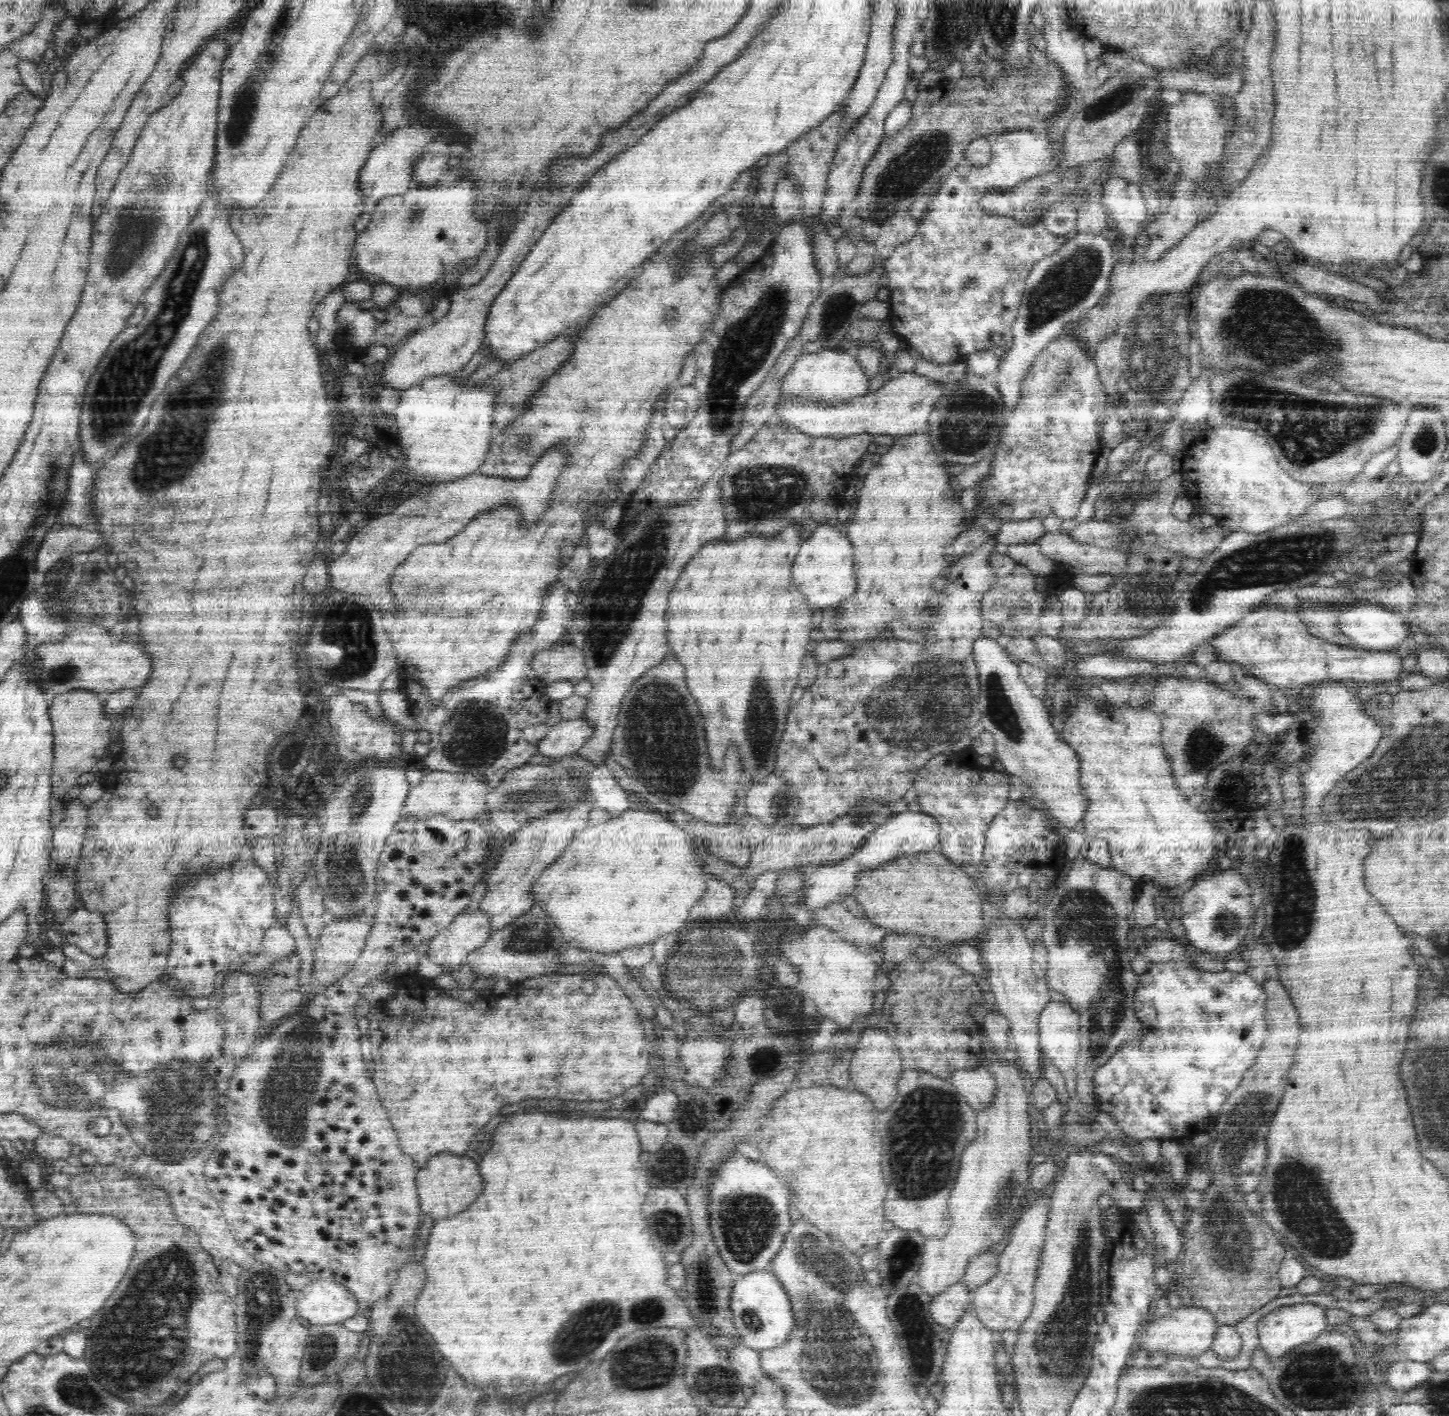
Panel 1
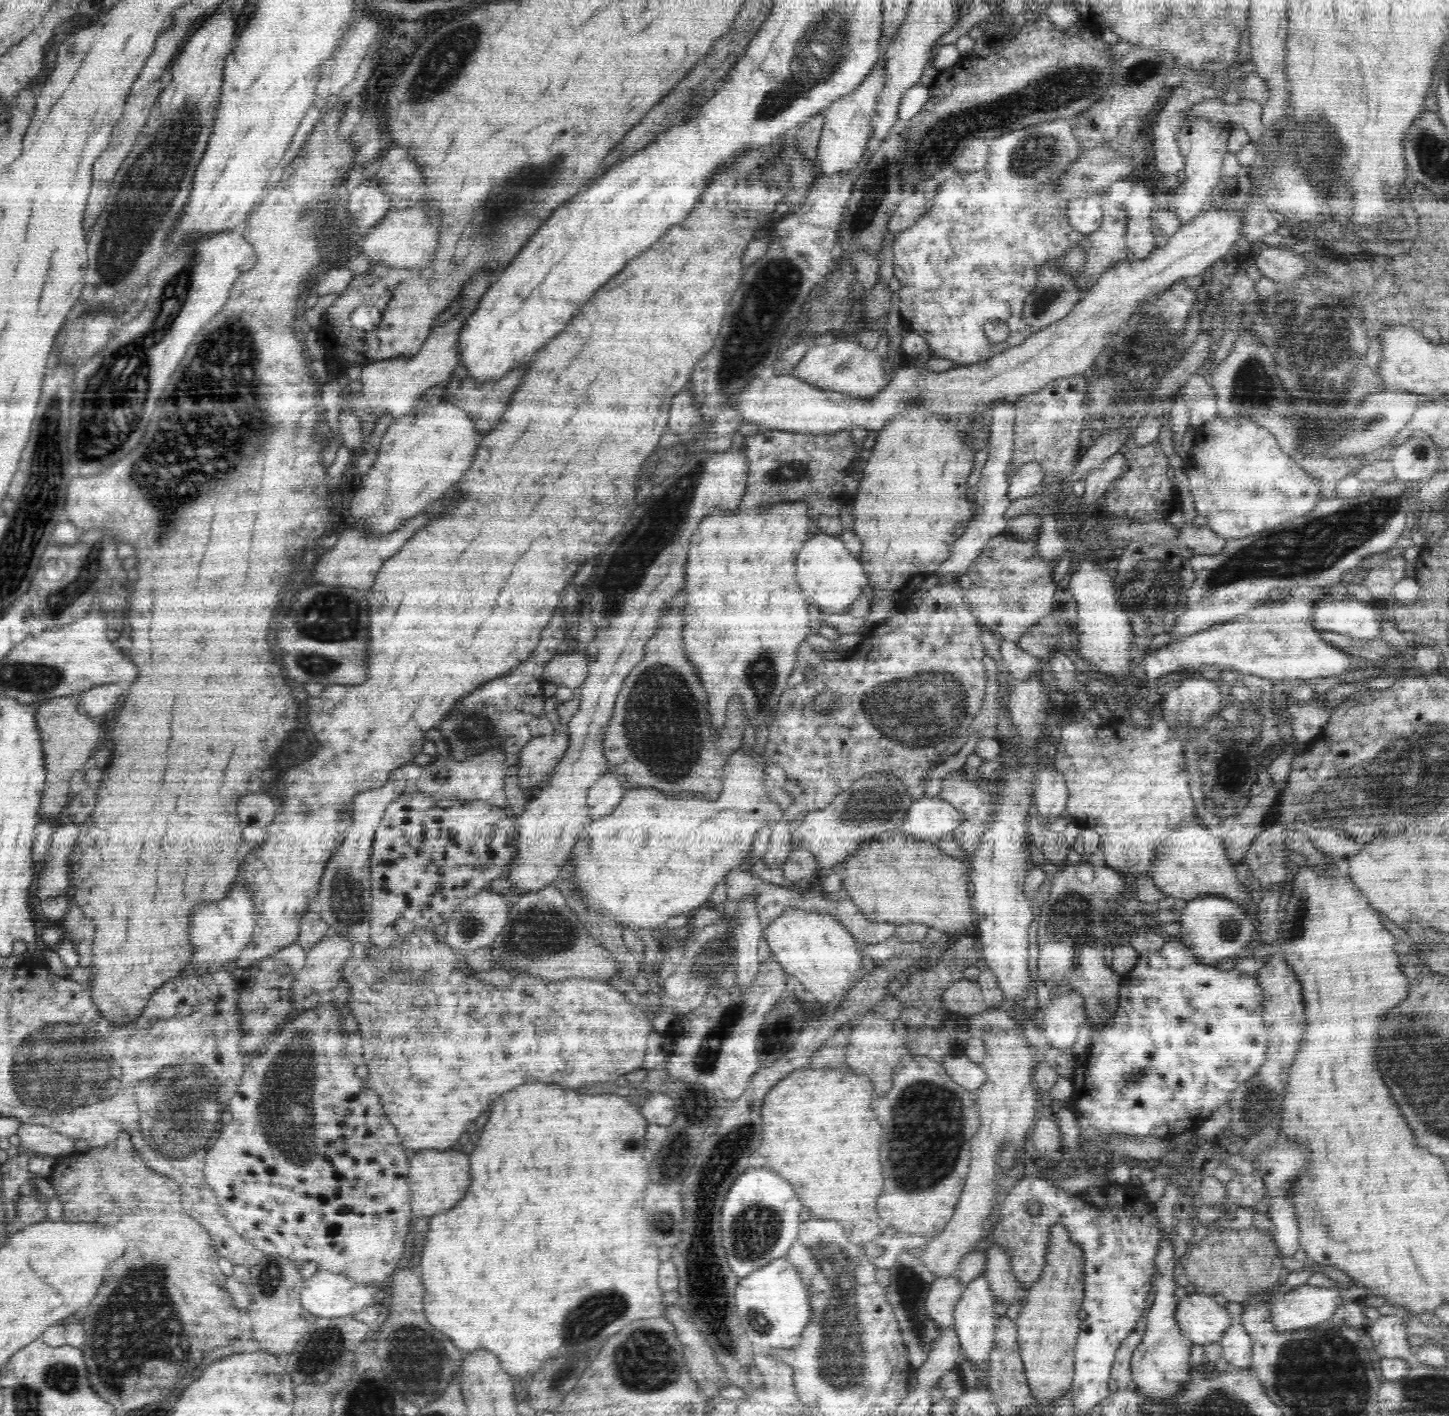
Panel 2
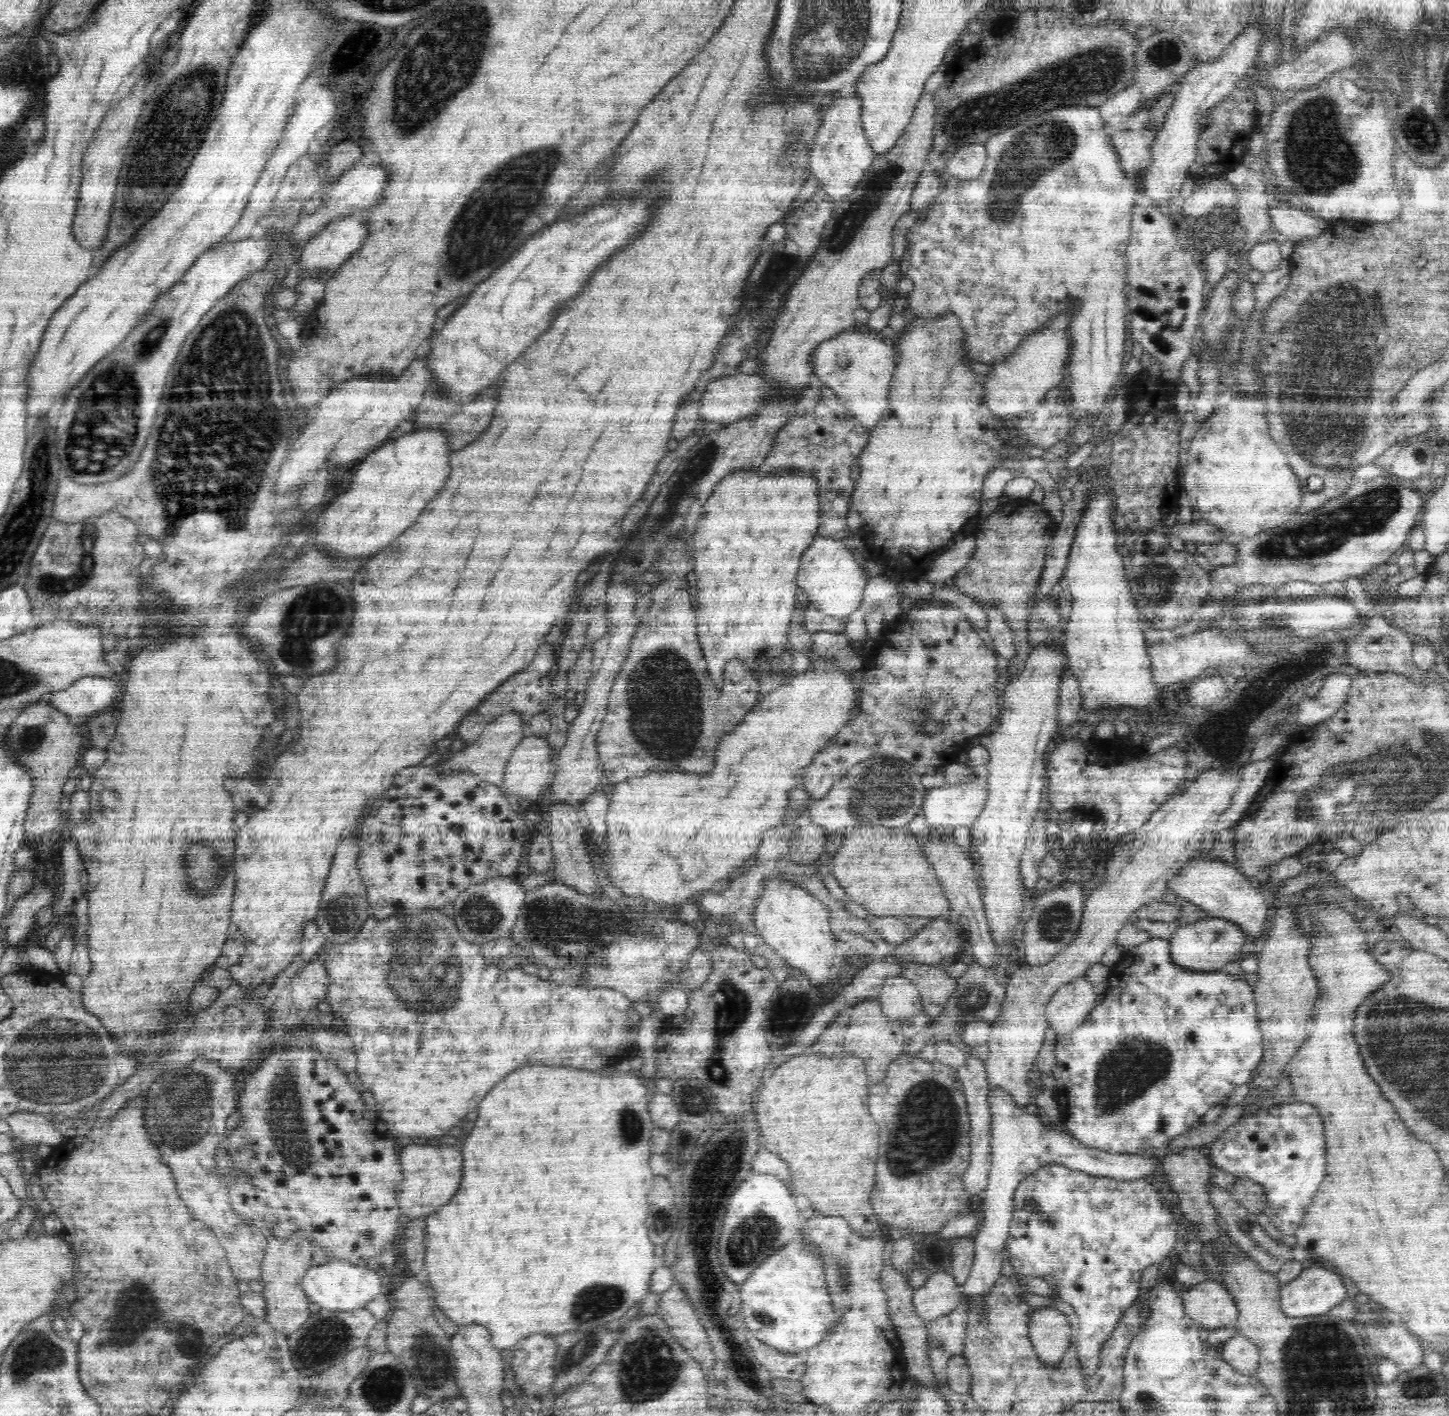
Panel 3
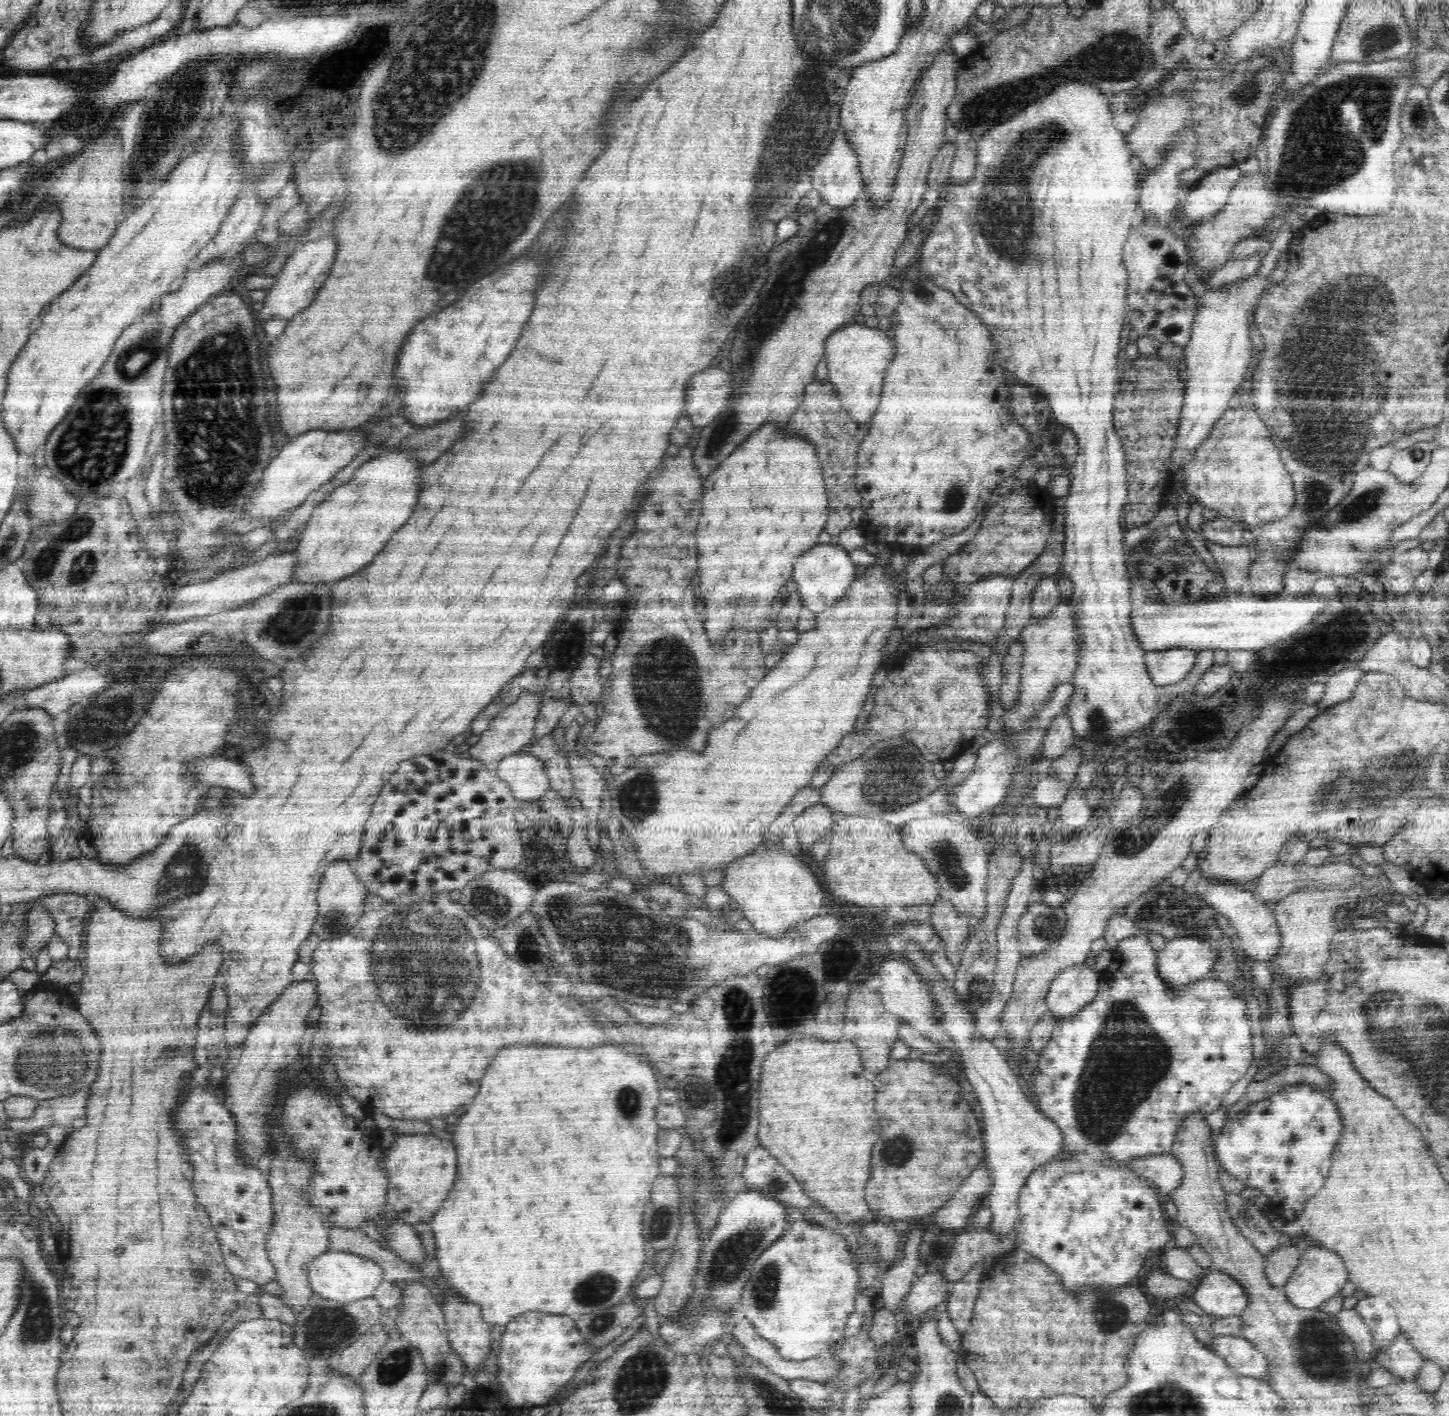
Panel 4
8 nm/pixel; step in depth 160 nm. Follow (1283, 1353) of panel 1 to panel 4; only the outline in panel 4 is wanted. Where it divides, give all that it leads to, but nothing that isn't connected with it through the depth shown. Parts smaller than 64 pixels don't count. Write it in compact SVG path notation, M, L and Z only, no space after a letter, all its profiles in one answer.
M1310 1245L1302 1251L1299 1264L1283 1289L1286 1298L1293 1306L1304 1309L1318 1309L1322 1302L1340 1295L1340 1290L1349 1281L1348 1271L1342 1258L1333 1250L1321 1246Z

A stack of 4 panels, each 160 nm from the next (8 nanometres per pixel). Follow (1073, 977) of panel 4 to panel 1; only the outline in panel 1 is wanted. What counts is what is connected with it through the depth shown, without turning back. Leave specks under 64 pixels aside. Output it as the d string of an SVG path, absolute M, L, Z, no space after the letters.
M1050 1002L1040 1014L1040 1018L1038 1018L1039 1032L1037 1042L1040 1044L1041 1050L1063 1074L1067 1092L1070 1095L1076 1094L1075 1068L1076 1064L1078 1064L1081 1043L1080 1036L1082 1034L1080 1017L1081 1015L1077 1011L1074 1011L1068 1003Z

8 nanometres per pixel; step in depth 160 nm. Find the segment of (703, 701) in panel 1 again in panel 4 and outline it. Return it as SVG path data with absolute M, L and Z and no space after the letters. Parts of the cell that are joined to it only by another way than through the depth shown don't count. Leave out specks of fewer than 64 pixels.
M762 426L762 430L754 432L734 454L730 454L730 458L726 458L722 462L722 466L710 474L710 478L706 478L703 481L704 494L702 496L702 516L700 516L700 526L698 526L698 532L696 532L696 538L698 538L698 576L700 576L700 592L702 592L702 600L704 600L704 612L706 612L706 634L710 638L710 642L714 644L720 644L720 640L724 640L728 636L730 630L740 630L740 628L746 628L750 632L764 632L768 626L770 626L770 618L772 618L772 602L780 596L780 588L792 578L792 568L798 560L800 554L804 554L806 550L810 550L812 546L818 544L818 536L820 536L820 542L824 538L824 531L826 522L829 518L829 497L826 494L825 477L823 472L823 466L818 459L818 454L814 445L810 441L806 441L801 436L793 436L793 434L787 434L785 430L782 430L784 434L776 434L774 432L774 426Z

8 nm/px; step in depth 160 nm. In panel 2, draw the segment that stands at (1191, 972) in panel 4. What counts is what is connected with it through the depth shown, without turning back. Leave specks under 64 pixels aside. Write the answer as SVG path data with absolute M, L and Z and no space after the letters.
M1202 896L1188 901L1186 907L1180 912L1179 920L1182 932L1178 940L1184 943L1198 961L1206 965L1215 966L1222 958L1238 958L1241 952L1255 943L1257 923L1244 907L1220 896Z

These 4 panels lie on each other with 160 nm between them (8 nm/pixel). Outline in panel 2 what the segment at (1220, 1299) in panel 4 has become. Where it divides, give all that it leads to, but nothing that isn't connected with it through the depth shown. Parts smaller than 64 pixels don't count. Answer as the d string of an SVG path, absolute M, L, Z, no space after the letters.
M1193 1292L1179 1301L1175 1312L1180 1330L1200 1347L1219 1342L1226 1329L1237 1323L1233 1317L1220 1299Z

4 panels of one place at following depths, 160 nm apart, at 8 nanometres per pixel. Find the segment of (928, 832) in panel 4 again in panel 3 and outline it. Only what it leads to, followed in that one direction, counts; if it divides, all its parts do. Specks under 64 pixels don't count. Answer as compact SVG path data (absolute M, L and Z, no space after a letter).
M936 829L931 830L931 833L934 839L925 843L922 851L943 887L946 899L950 904L950 917L953 920L960 916L968 918L970 934L966 936L966 942L973 946L975 960L978 960L984 968L995 970L998 954L996 954L995 943L988 932L988 920L986 920L984 905L982 905L982 890L978 884L978 865L974 864L973 856L968 856L962 847L954 843L949 832Z

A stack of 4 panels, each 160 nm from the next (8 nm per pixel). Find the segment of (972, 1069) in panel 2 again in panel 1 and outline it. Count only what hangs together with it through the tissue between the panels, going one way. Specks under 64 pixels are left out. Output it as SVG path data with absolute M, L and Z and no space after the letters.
M986 1064L972 1070L958 1070L954 1072L950 1081L976 1114L994 1100L996 1081L986 1068Z

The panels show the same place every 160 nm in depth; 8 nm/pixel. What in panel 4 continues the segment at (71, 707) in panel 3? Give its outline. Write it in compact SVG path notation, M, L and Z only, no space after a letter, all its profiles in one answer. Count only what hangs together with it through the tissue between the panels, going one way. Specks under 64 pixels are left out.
M96 666L72 671L60 680L26 691L26 708L44 709L52 716L58 716L74 704L85 705L92 697L103 694L110 680L112 678L100 675Z

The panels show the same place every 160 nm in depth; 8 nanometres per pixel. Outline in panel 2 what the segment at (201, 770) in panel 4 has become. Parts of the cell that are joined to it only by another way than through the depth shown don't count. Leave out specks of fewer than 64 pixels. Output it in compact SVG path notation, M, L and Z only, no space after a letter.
M248 794L240 798L238 804L238 814L240 814L240 822L248 824L248 826L256 826L256 828L264 828L274 820L276 814L276 804L270 796L262 794Z

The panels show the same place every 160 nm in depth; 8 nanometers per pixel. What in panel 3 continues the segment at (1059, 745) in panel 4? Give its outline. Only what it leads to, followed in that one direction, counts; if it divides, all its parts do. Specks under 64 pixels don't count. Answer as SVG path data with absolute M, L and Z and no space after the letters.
M1066 672L1061 678L1058 699L1058 728L1059 730L1068 730L1068 728L1079 720L1082 706L1082 695L1080 694L1080 685L1074 675Z

